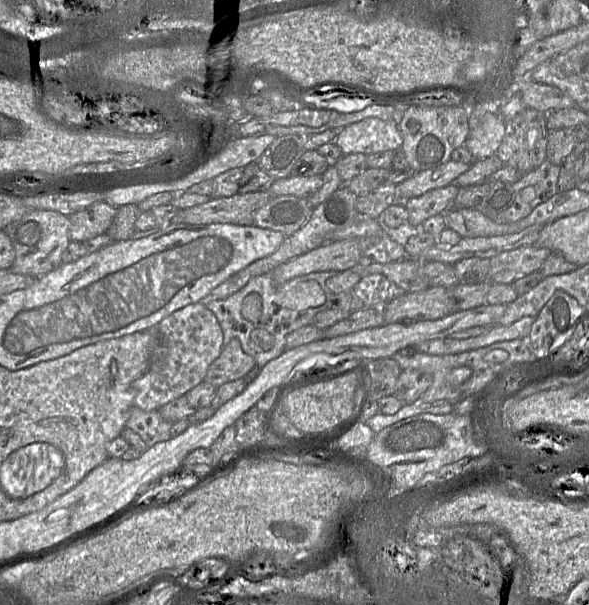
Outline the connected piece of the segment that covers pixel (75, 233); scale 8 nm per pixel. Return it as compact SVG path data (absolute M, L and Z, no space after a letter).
M97 201L86 209L68 216L70 241L85 242L105 234L116 214L116 207L104 201Z

